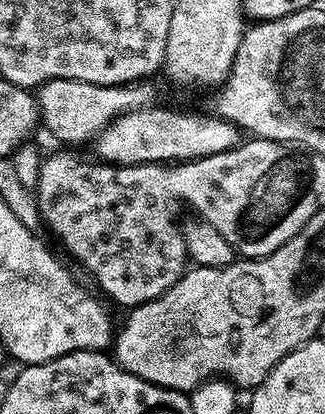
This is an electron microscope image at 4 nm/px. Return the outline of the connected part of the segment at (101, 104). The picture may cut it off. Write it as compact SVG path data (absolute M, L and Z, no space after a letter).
M55 78L42 84L38 84L35 89L35 99L37 101L37 115L40 127L46 128L57 140L62 140L62 145L77 146L92 141L103 129L105 129L116 116L127 114L131 110L148 108L154 103L152 83L138 82L135 84L120 84L119 86L99 86L91 82L79 82L71 78Z

